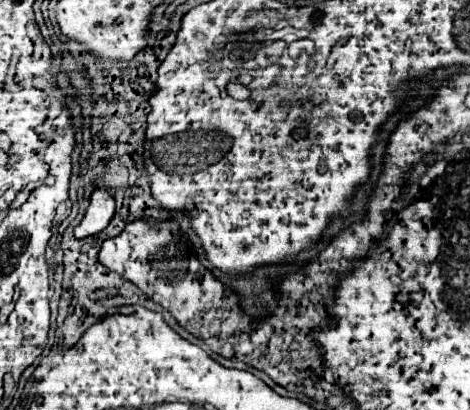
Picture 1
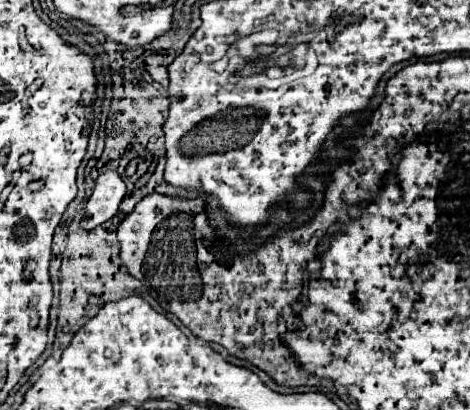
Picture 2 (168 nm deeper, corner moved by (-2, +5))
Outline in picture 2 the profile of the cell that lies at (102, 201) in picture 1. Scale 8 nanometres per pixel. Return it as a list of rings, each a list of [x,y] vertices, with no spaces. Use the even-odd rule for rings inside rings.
[[[103,172],[97,178],[95,190],[85,204],[85,216],[81,220],[83,230],[93,230],[113,218],[125,196],[125,184],[117,172]]]

